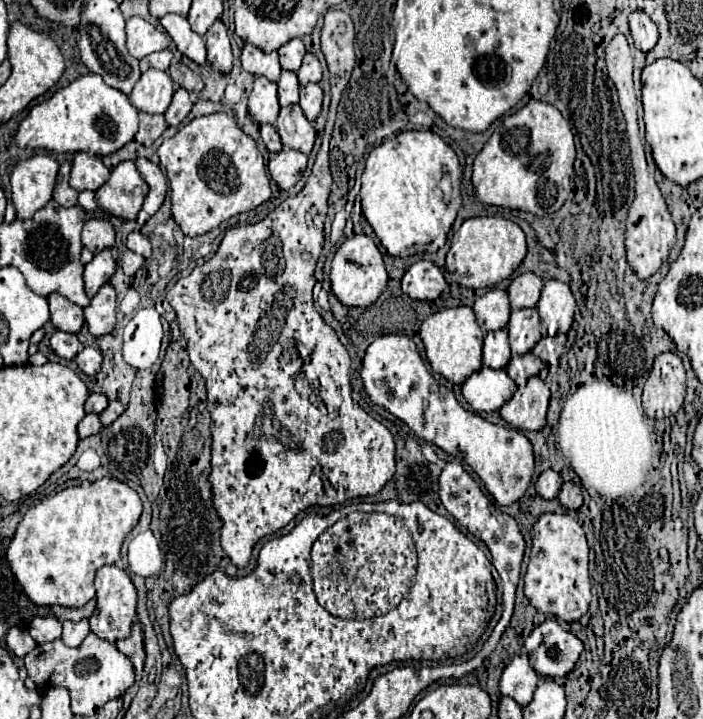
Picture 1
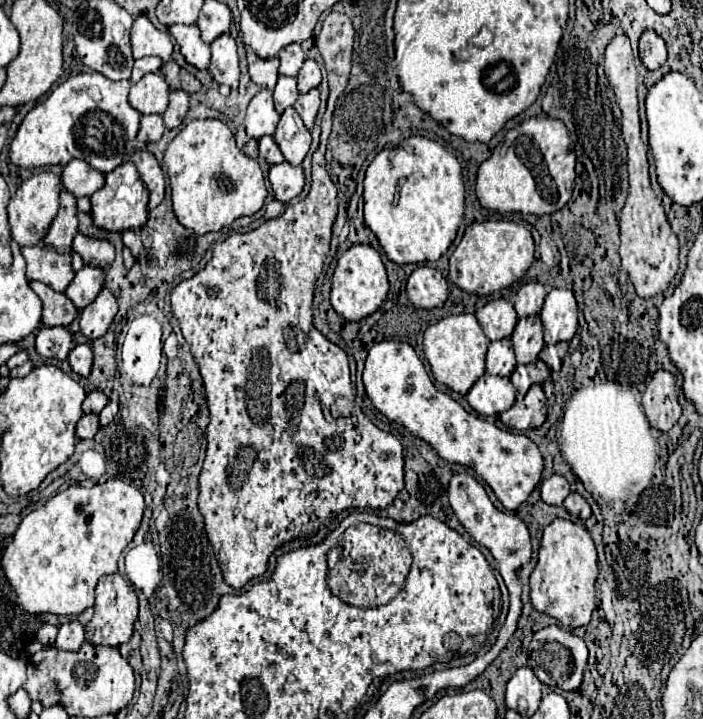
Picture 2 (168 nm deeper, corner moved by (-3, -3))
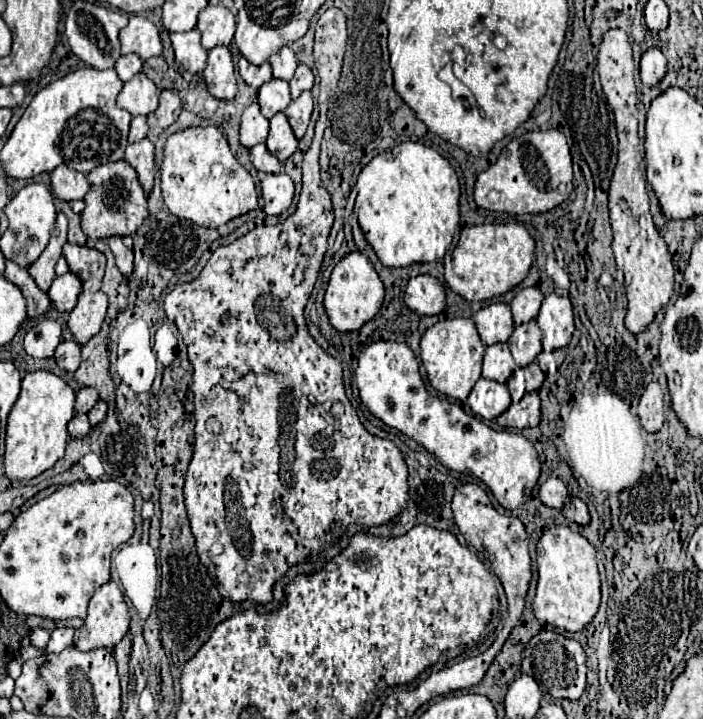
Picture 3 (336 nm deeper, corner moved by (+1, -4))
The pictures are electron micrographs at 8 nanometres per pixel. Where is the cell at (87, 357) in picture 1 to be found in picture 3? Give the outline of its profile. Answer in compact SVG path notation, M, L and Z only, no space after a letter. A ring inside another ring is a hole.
M61 341L53 357L55 357L59 369L73 373L73 371L77 371L77 367L81 363L81 347L75 341Z

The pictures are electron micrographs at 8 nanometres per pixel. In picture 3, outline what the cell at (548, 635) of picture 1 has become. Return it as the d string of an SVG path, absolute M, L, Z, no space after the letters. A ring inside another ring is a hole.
M541 631L539 635L535 635L529 645L527 651L523 653L523 673L531 675L539 689L555 699L579 699L587 687L585 681L585 651L583 647L571 639L571 637L563 637L555 631Z

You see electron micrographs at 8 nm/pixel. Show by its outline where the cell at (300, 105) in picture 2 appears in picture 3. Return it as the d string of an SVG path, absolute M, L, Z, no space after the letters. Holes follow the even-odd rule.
M303 91L295 101L289 103L289 107L283 111L289 119L289 125L295 133L297 139L301 139L305 135L305 129L309 125L309 117L313 111L313 99L311 99L311 91Z

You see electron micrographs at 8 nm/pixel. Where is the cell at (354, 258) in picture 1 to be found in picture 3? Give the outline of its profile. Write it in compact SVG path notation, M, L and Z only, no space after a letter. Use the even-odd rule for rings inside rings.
M359 251L345 255L333 269L329 277L329 285L325 291L325 311L329 315L329 323L341 331L341 333L351 333L361 329L369 319L377 315L377 311L383 305L383 283L379 275L375 273L371 261L361 255Z

